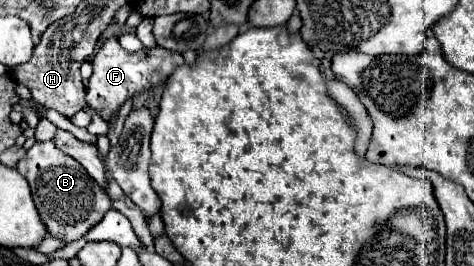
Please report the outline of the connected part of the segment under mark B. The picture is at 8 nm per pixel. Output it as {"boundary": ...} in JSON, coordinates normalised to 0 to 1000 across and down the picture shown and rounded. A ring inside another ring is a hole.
{"boundary":[[[112,530],[74,538],[36,613],[36,635],[61,680],[74,778],[99,876],[133,914],[171,898],[234,786],[234,748],[222,711],[205,703],[188,650],[158,598],[124,568]]]}

